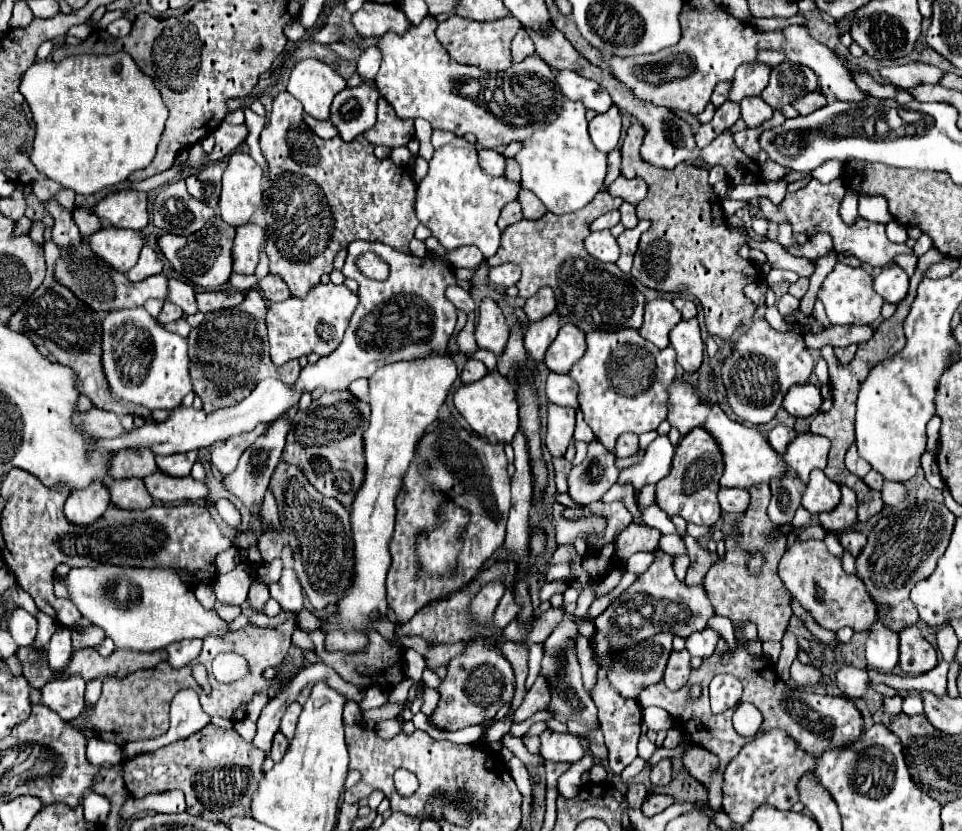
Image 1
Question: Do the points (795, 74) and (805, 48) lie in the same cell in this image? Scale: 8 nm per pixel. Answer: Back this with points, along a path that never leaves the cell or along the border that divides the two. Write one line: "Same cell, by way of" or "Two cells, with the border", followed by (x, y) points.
Two cells, with the border (787, 60), (791, 61), (792, 63), (797, 63), (809, 67), (812, 71), (814, 71), (814, 73), (818, 76), (819, 79), (819, 89)

